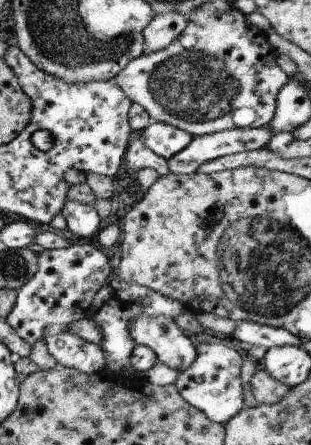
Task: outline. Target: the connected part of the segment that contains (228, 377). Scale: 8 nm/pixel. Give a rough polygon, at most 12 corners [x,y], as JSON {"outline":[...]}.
{"outline":[[213,341],[174,386],[187,404],[224,426],[245,408],[244,360]]}

